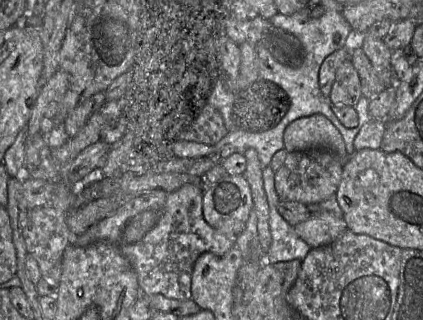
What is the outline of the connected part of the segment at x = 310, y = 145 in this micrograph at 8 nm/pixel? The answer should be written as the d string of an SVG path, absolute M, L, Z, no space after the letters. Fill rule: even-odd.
M313 114L291 122L284 131L283 139L287 152L326 149L343 162L348 159L341 134L322 114Z

